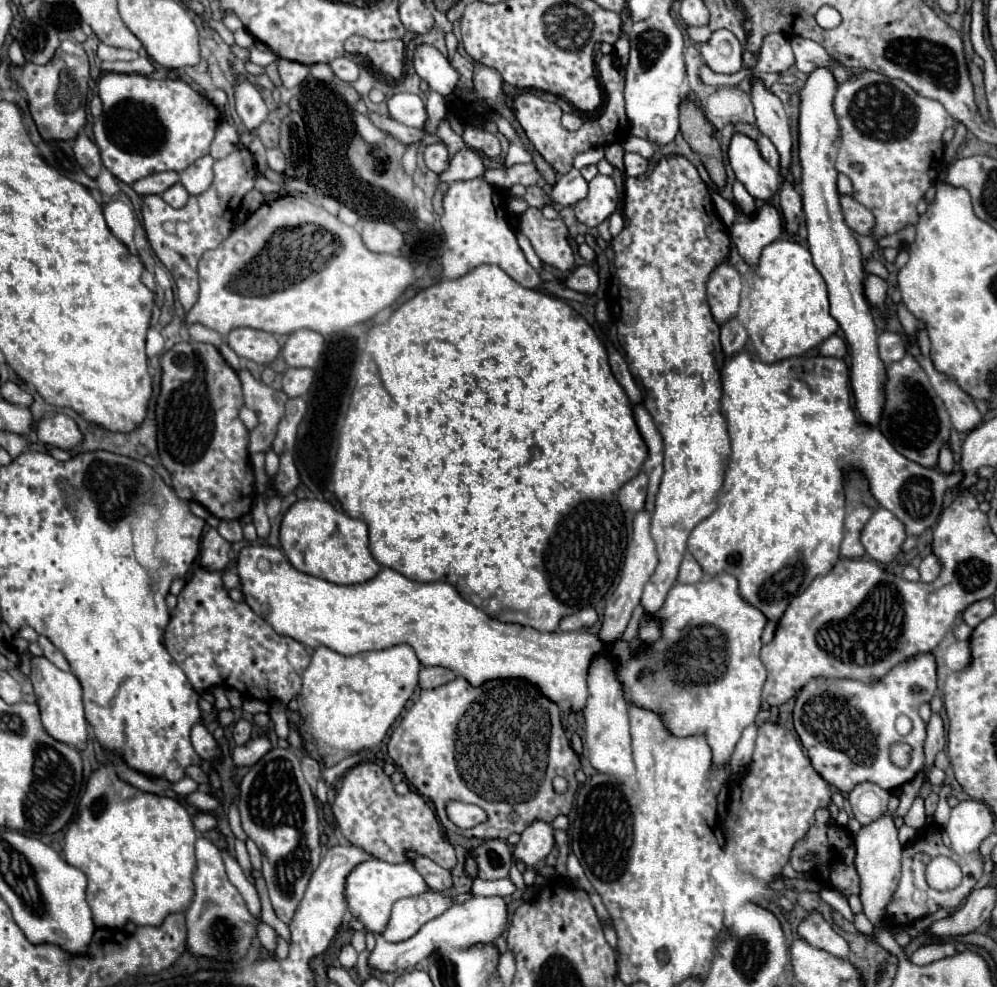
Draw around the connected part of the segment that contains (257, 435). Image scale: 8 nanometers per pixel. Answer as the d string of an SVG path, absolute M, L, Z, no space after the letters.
M247 369L239 371L239 379L243 383L245 405L253 409L259 417L259 425L250 432L249 453L267 453L277 433L277 425L285 415L287 395L253 379L253 375Z

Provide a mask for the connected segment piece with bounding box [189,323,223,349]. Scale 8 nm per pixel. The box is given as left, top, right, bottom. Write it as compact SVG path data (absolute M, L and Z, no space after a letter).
M199 323L189 325L189 335L191 335L191 341L211 343L211 345L215 345L217 349L219 349L221 343L223 343L223 337L221 337L217 331L213 331L213 329L205 327L205 325L199 325Z

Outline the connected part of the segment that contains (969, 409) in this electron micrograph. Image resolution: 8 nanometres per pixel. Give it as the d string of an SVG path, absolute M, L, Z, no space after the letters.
M907 345L907 351L913 353L913 357L917 357L917 361L921 363L921 367L925 369L933 389L937 391L937 395L943 399L947 411L949 411L949 417L951 417L951 425L965 433L965 431L971 431L975 429L979 423L981 423L981 413L977 411L973 399L961 391L959 385L955 385L955 381L949 381L949 377L945 377L943 373L937 373L933 369L933 363L929 361L929 357L923 357L919 353L919 347L917 345Z

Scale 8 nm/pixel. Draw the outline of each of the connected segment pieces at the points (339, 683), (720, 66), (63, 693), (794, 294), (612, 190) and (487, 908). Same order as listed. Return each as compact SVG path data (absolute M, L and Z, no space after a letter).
M409 645L367 651L353 657L319 647L303 673L302 691L297 697L301 736L315 741L315 745L316 742L320 742L320 746L322 744L320 760L327 767L335 765L346 755L379 745L403 711L405 703L411 699L417 687L419 669L421 663Z
M715 31L711 39L701 45L701 55L715 73L737 73L743 67L743 47L731 31Z
M33 657L31 667L31 683L35 687L37 705L41 709L41 723L43 729L57 741L67 743L79 751L87 747L87 721L83 715L83 701L81 701L81 683L73 673L65 673L57 669L45 657Z
M787 239L769 243L761 253L757 269L751 273L751 281L747 333L761 361L777 363L803 355L837 333L839 325L829 313L825 281L813 267L807 247Z
M597 175L589 181L587 197L575 203L575 217L587 227L597 227L617 211L617 201L615 181L607 175Z
M471 897L465 903L455 903L451 905L443 915L431 919L425 923L413 937L401 943L389 943L381 935L375 935L377 945L369 957L369 965L379 969L379 971L405 971L409 967L415 967L419 961L429 957L433 951L445 947L445 945L455 945L455 949L465 949L473 947L479 943L493 943L495 939L501 937L501 933L507 927L507 905L503 897Z

